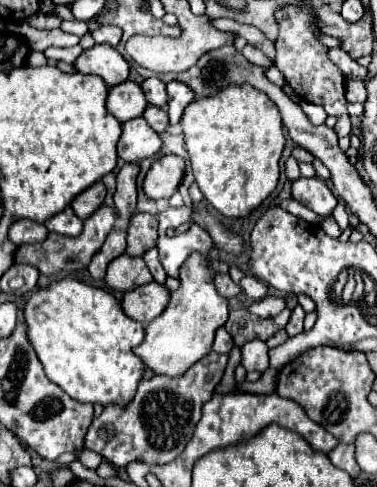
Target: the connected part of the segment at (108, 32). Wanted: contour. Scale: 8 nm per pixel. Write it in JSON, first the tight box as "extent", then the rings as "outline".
{"extent":[92,26,122,46],"outline":[[[102,26],[98,30],[92,32],[96,44],[110,44],[110,46],[116,46],[122,38],[122,30],[118,26]]]}

